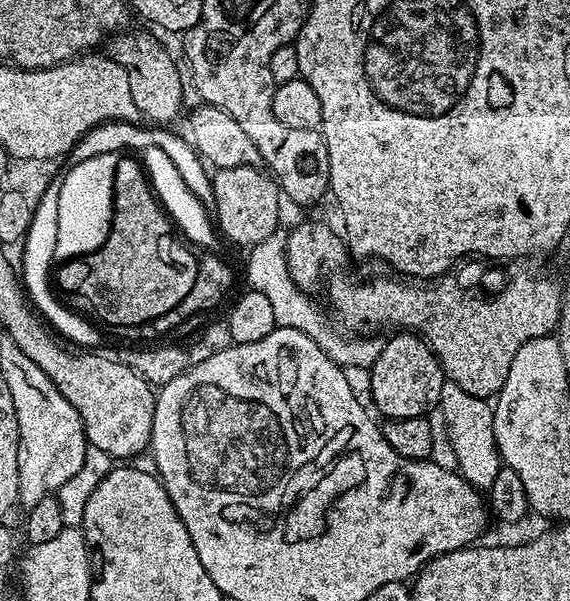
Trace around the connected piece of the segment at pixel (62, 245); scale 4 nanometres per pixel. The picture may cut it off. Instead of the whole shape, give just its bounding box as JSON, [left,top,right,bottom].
[50,146,170,345]

